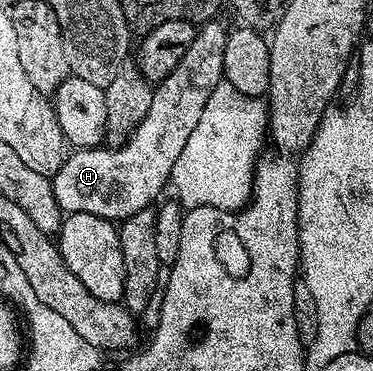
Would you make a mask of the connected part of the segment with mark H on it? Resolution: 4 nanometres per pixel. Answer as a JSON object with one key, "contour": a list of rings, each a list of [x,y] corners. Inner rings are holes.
{"contour":[[[210,22],[197,28],[197,36],[187,48],[187,54],[183,54],[179,64],[154,87],[147,118],[143,118],[141,125],[121,147],[78,148],[66,155],[63,166],[51,178],[55,202],[59,202],[62,213],[95,214],[104,220],[120,222],[131,218],[131,214],[139,214],[139,210],[150,207],[158,199],[156,196],[167,188],[175,161],[179,159],[183,146],[187,146],[187,138],[191,138],[191,130],[195,130],[195,125],[203,114],[203,106],[207,106],[207,98],[211,98],[215,86],[223,83],[223,46],[227,28],[217,23]]]}

